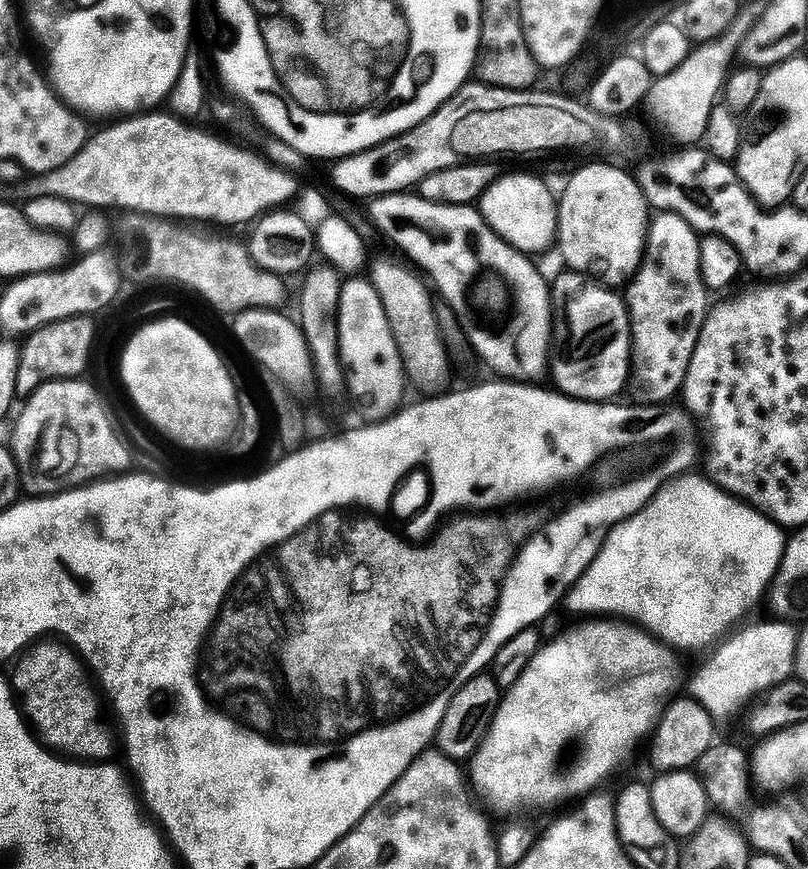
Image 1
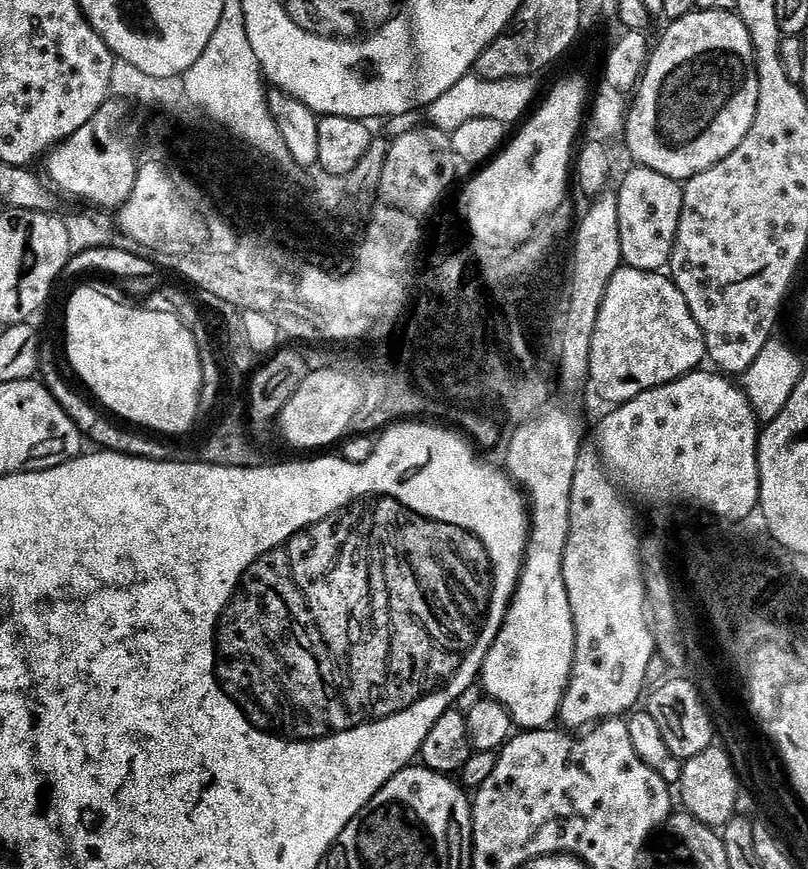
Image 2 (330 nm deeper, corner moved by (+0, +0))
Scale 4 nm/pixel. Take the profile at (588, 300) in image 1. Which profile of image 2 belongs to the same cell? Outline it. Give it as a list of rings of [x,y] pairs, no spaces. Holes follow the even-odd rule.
[[[621,266],[613,277],[610,278],[609,284],[606,286],[605,296],[602,298],[601,309],[598,310],[597,325],[594,328],[593,342],[590,346],[589,360],[589,381],[591,387],[608,403],[608,406],[619,406],[628,400],[638,398],[638,394],[654,390],[663,384],[669,384],[675,380],[680,380],[683,376],[687,376],[690,372],[695,372],[701,367],[700,363],[705,363],[706,353],[704,350],[704,339],[702,338],[702,330],[698,330],[698,322],[694,322],[694,314],[690,314],[690,306],[686,306],[686,298],[682,298],[682,290],[678,290],[678,286],[667,275],[660,272],[643,272],[637,268]]]

